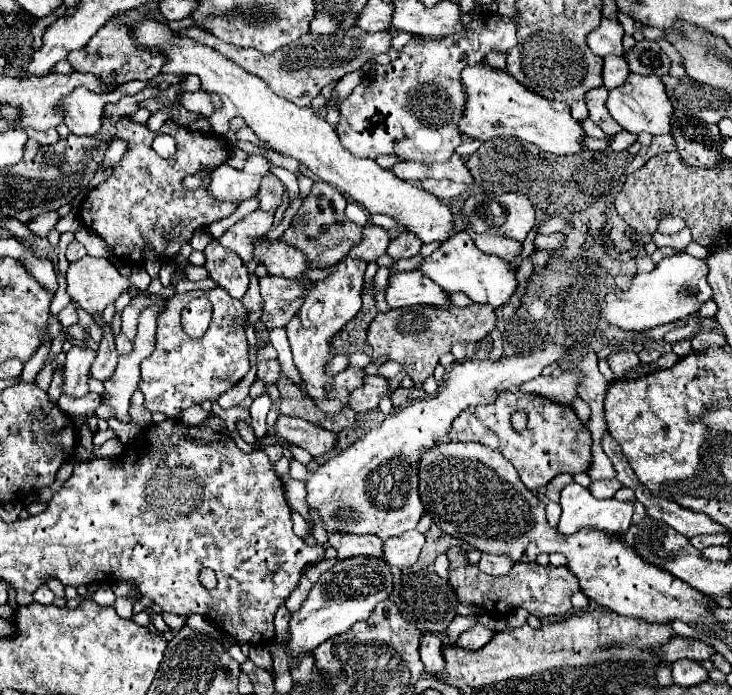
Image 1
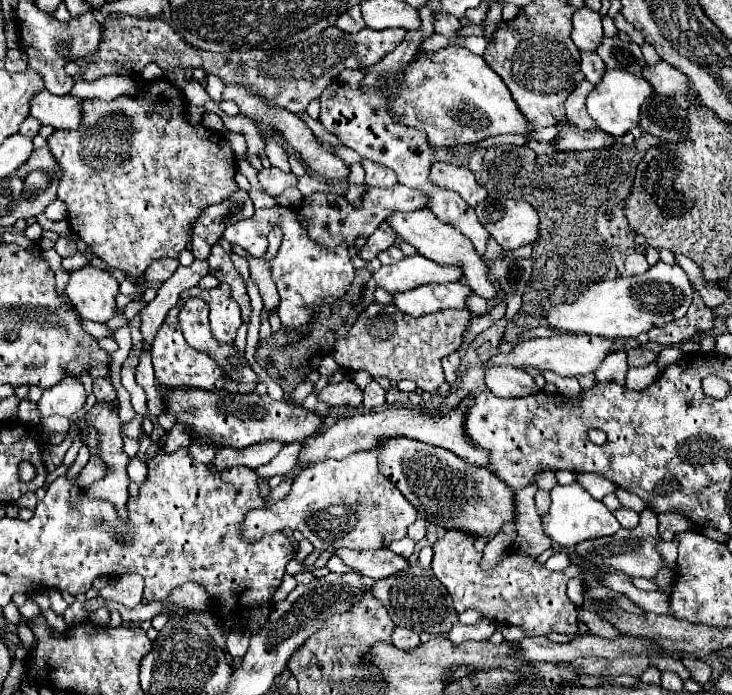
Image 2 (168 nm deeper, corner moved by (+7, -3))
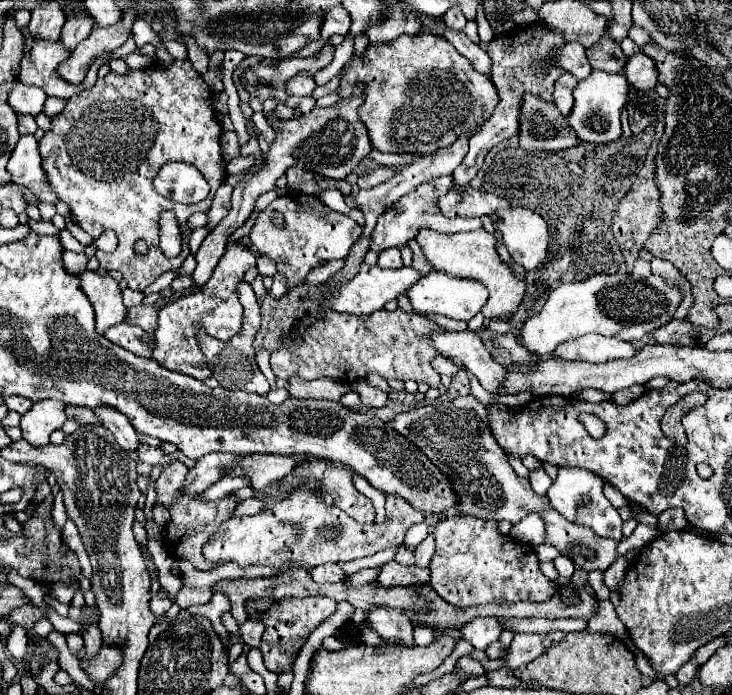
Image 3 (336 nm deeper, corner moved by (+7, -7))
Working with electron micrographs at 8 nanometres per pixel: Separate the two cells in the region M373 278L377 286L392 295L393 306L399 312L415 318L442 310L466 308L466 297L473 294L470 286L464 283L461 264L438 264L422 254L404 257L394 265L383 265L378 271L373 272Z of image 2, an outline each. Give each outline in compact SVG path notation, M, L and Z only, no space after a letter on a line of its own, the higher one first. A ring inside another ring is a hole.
M422 254L404 257L394 265L383 265L373 272L377 286L389 294L406 292L423 284L463 283L461 264L438 264Z
M463 283L423 284L406 292L392 293L393 306L409 316L420 318L434 312L466 308L466 297L473 294Z

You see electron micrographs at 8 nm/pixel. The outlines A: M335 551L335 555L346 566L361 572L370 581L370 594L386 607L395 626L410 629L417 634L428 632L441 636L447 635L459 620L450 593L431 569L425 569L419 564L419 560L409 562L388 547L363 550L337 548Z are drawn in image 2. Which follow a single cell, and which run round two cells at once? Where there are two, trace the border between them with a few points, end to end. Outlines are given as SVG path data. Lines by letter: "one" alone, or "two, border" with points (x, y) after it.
A: two, border (409, 562), (400, 571), (370, 582)

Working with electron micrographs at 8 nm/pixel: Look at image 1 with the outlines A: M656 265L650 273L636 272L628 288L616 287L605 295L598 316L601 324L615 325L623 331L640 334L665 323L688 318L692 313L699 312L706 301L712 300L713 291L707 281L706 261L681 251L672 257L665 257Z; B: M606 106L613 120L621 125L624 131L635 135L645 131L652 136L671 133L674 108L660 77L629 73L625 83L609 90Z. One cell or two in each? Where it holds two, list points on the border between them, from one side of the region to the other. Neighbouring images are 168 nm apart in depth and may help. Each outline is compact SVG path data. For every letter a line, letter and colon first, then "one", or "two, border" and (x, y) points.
A: one
B: one

